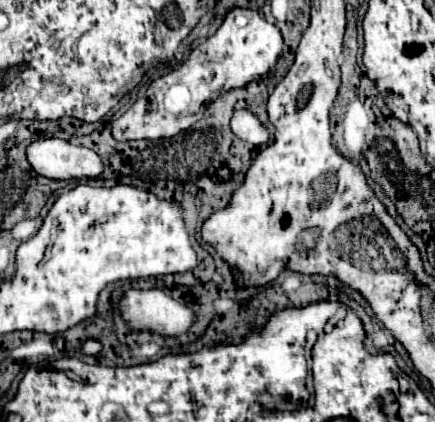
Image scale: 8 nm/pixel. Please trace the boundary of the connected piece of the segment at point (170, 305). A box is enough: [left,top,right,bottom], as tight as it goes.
[121,290,193,336]

